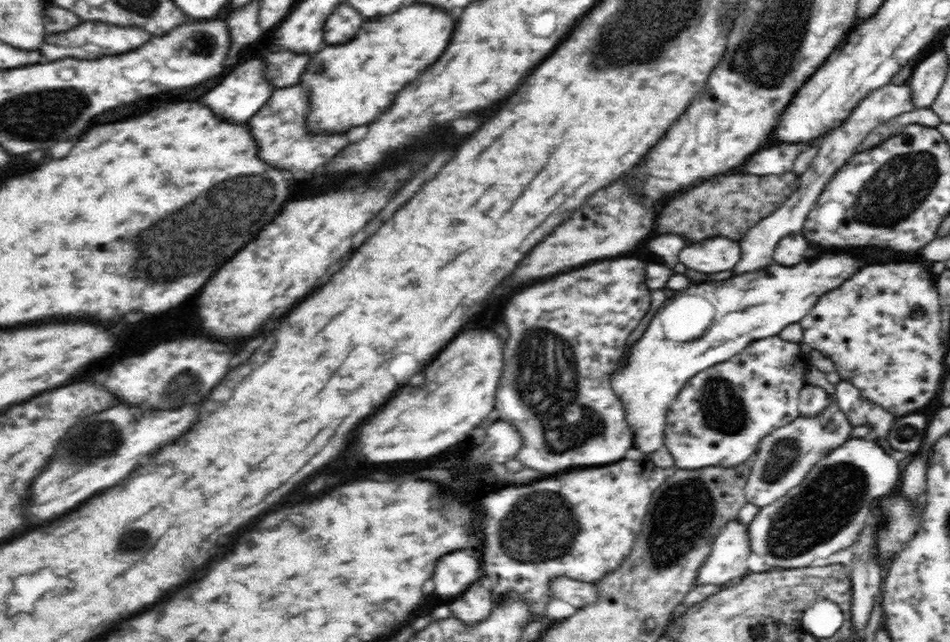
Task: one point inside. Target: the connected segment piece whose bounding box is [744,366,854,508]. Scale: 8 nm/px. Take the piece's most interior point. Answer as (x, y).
(785, 457)

